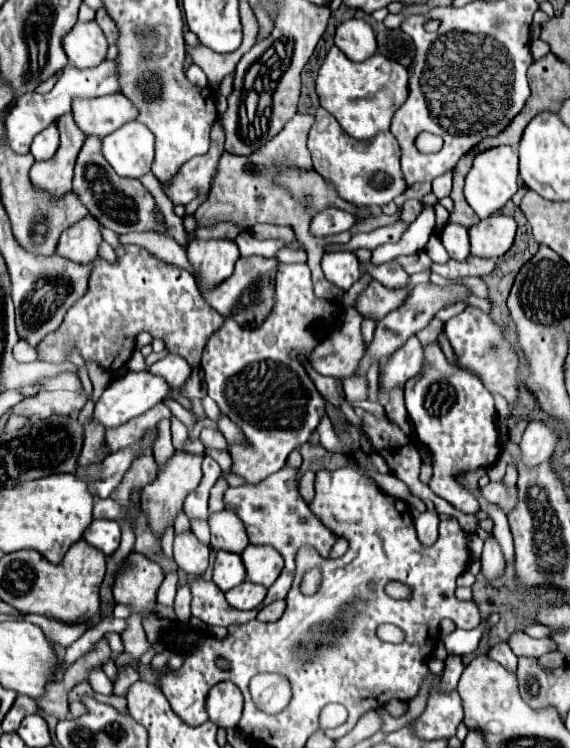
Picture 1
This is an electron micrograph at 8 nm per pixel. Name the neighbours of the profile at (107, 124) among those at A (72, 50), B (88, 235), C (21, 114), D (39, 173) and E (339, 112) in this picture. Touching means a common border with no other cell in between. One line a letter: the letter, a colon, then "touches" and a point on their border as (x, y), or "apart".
A: apart
B: apart
C: touches (91, 97)
D: touches (82, 130)
E: apart

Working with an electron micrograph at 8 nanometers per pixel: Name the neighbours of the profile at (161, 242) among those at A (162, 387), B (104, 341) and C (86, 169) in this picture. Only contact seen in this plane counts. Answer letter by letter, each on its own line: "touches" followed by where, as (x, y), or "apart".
A: apart
B: touches (159, 257)
C: touches (144, 231)

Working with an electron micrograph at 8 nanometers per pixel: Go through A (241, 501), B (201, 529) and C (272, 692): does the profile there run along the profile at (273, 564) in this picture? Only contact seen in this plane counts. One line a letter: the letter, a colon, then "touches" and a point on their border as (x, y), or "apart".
A: touches (280, 555)
B: apart
C: apart

